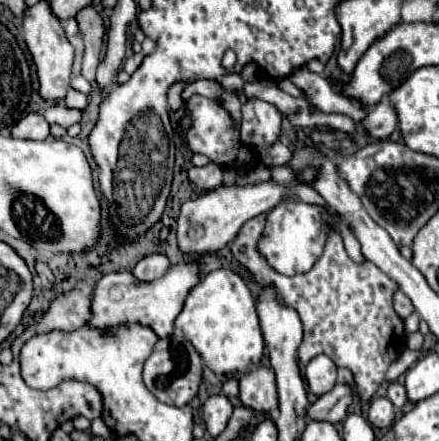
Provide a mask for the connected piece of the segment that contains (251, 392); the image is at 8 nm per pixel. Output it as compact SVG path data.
M258 368L240 378L240 400L244 406L270 412L278 408L278 394L276 394L276 378L270 368Z

